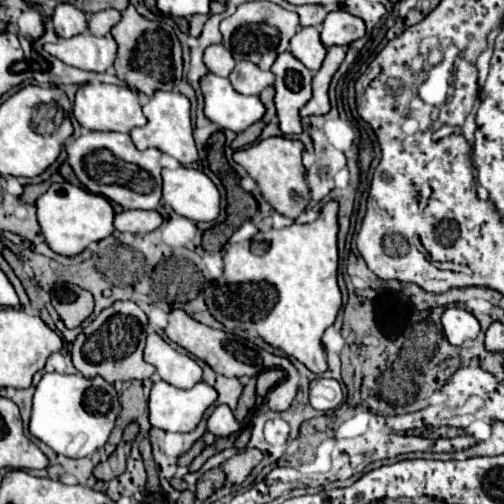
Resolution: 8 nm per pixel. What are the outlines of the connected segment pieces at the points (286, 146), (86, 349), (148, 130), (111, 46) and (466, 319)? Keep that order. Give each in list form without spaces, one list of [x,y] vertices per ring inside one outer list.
[[[269,137],[257,141],[245,149],[233,153],[233,161],[239,163],[259,185],[265,201],[281,215],[297,219],[309,203],[309,187],[305,183],[305,167],[302,163],[303,143],[287,137]]]
[[[117,301],[115,305],[101,311],[97,319],[87,325],[75,345],[71,349],[73,365],[85,377],[103,375],[109,383],[115,381],[129,381],[129,379],[147,379],[155,373],[155,367],[143,361],[143,347],[145,347],[145,325],[147,315],[131,301]]]
[[[155,91],[155,95],[149,99],[149,103],[143,107],[143,113],[147,117],[147,125],[133,129],[131,139],[137,149],[149,149],[157,147],[159,151],[175,157],[183,165],[191,165],[197,161],[197,147],[193,141],[193,125],[189,115],[189,99],[175,91]]]
[[[79,33],[69,39],[59,39],[57,43],[47,43],[45,51],[77,69],[103,73],[115,61],[117,43],[111,35],[95,37],[91,33]]]
[[[447,307],[441,315],[441,323],[451,345],[463,345],[467,339],[475,339],[481,331],[477,317],[461,307]]]

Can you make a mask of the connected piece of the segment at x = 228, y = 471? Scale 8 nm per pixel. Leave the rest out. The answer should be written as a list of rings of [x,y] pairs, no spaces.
[[[245,449],[245,451],[233,455],[231,459],[227,459],[227,461],[221,465],[221,469],[225,471],[225,475],[227,475],[227,479],[229,479],[231,483],[241,485],[241,483],[247,479],[247,475],[251,473],[251,469],[253,469],[261,459],[263,459],[263,453],[261,453],[259,449]]]

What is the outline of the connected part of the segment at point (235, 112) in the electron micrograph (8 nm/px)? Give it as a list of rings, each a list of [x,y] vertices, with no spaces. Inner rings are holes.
[[[207,73],[201,79],[201,91],[205,97],[205,117],[223,129],[241,133],[265,113],[259,97],[239,95],[231,87],[231,81],[219,75]]]

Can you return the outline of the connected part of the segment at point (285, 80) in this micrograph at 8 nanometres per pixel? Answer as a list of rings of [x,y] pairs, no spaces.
[[[289,51],[281,53],[273,63],[275,73],[275,105],[283,135],[299,135],[299,109],[311,99],[311,71]]]

